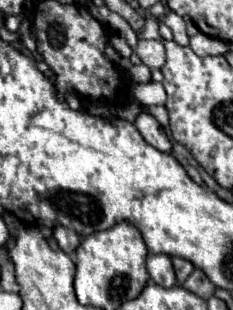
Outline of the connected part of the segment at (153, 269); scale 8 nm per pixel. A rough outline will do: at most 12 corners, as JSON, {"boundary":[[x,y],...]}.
{"boundary":[[150,254],[150,278],[162,286],[176,284],[172,262],[166,254]]}

